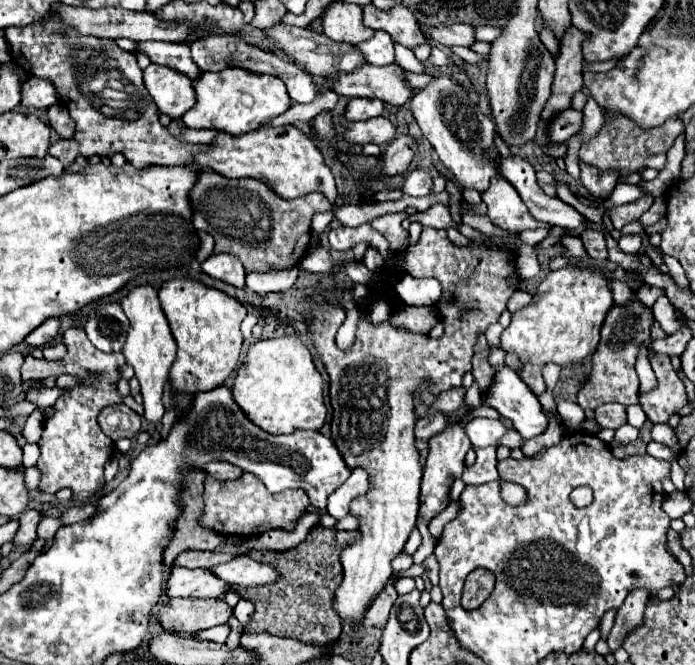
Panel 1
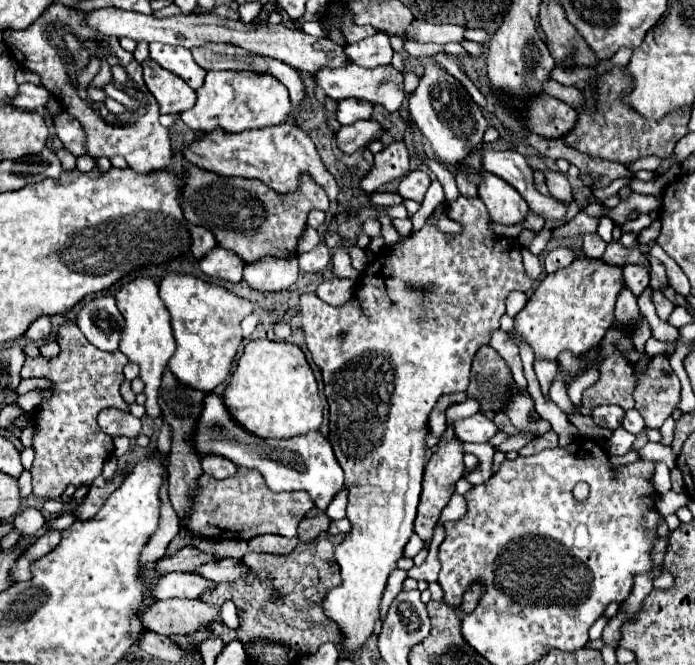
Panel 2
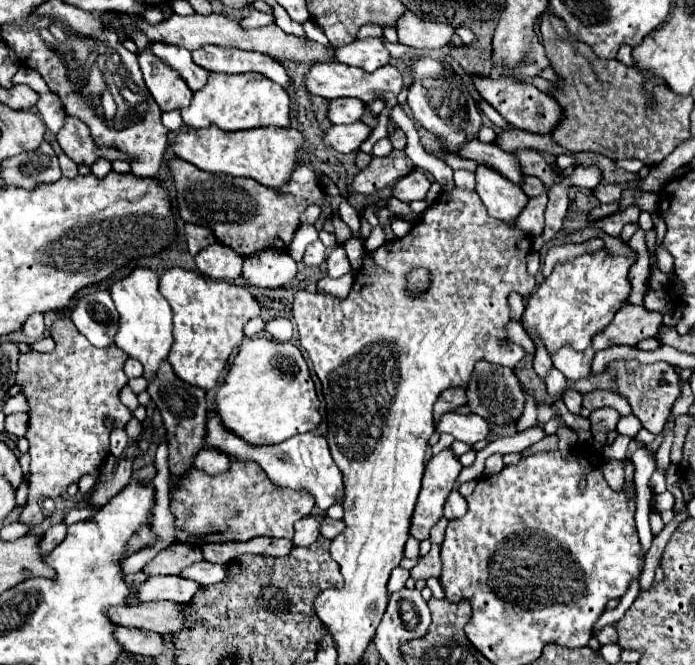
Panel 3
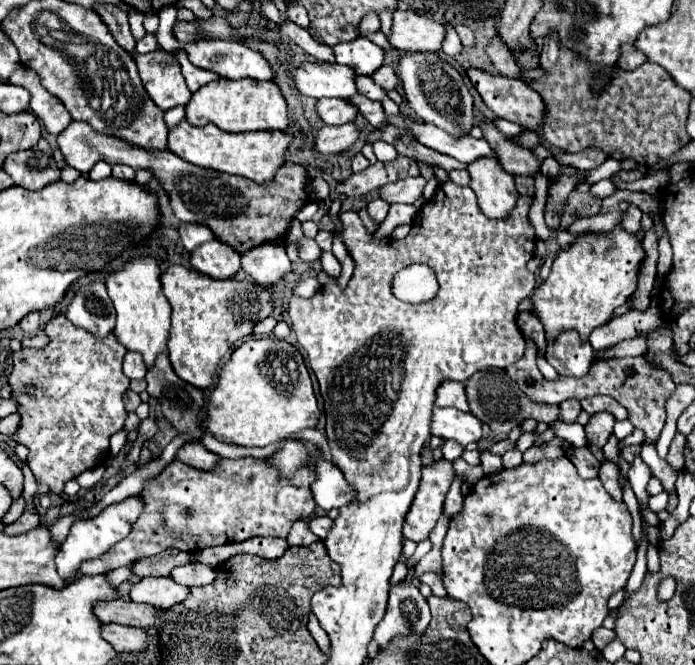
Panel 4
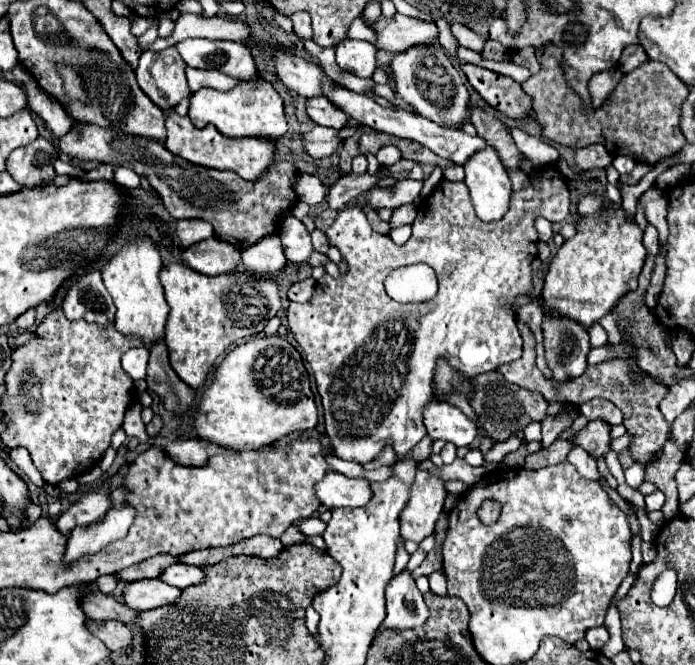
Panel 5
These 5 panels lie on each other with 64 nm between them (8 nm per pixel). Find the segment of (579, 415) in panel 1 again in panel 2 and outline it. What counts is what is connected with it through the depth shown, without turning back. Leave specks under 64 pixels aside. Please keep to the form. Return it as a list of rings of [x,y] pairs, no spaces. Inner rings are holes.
[[[560,372],[556,374],[556,378],[554,378],[552,386],[550,386],[548,398],[550,398],[554,404],[558,404],[564,412],[576,412],[576,408],[574,408],[572,402],[570,402],[570,398],[566,396],[566,380],[564,380],[564,376],[562,376]]]

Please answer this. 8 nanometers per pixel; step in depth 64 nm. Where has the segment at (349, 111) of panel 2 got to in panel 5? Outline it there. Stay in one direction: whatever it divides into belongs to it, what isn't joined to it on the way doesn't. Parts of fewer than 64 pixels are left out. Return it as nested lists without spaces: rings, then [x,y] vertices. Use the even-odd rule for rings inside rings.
[[[314,96],[306,100],[306,114],[310,116],[310,120],[318,126],[328,126],[328,128],[344,128],[348,116],[344,116],[344,112],[336,112],[336,108],[332,108],[332,104],[328,104],[328,100],[324,100],[324,96]]]

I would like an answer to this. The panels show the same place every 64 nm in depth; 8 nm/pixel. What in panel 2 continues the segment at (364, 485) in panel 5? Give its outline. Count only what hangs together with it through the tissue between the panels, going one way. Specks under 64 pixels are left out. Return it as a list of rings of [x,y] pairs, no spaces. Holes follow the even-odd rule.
[[[208,394],[204,398],[204,414],[196,424],[194,444],[200,454],[220,454],[224,458],[230,458],[236,466],[260,470],[268,488],[274,492],[282,490],[308,492],[316,508],[320,508],[322,512],[326,512],[328,504],[344,486],[344,472],[340,464],[336,464],[336,456],[332,452],[330,442],[320,432],[308,432],[284,440],[260,440],[258,436],[248,436],[248,432],[232,424],[232,416],[228,416],[224,400],[220,400],[220,396],[216,394]]]

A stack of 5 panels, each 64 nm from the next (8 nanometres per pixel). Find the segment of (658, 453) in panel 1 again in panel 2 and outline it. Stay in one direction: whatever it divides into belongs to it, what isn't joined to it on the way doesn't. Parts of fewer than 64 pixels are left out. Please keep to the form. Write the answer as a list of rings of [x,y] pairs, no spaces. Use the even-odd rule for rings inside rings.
[[[648,442],[644,448],[640,448],[638,456],[640,456],[640,460],[644,460],[644,462],[664,460],[666,464],[674,464],[674,466],[676,466],[676,456],[674,456],[674,452],[672,452],[670,446],[662,446],[662,444],[652,444],[652,442]]]

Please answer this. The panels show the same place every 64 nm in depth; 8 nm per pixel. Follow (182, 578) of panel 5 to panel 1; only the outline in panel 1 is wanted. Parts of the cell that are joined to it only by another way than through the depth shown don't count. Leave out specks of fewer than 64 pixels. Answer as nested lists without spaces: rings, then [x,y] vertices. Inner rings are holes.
[[[248,556],[216,564],[208,570],[228,584],[252,586],[252,584],[272,584],[272,580],[276,580],[276,570],[268,568],[268,564],[256,564],[256,560],[250,560]]]

